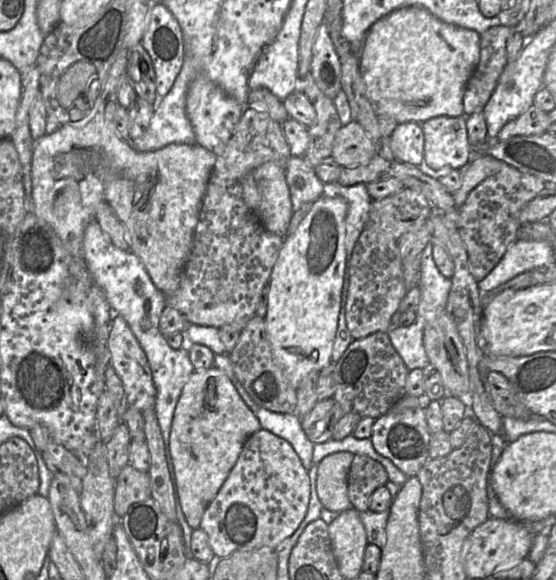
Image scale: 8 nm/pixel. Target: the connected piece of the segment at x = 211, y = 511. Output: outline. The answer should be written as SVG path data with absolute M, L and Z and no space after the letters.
M260 428L249 436L220 490L205 509L200 528L208 535L209 545L218 558L239 550L276 549L303 521L310 499L310 480L295 450L281 437Z

